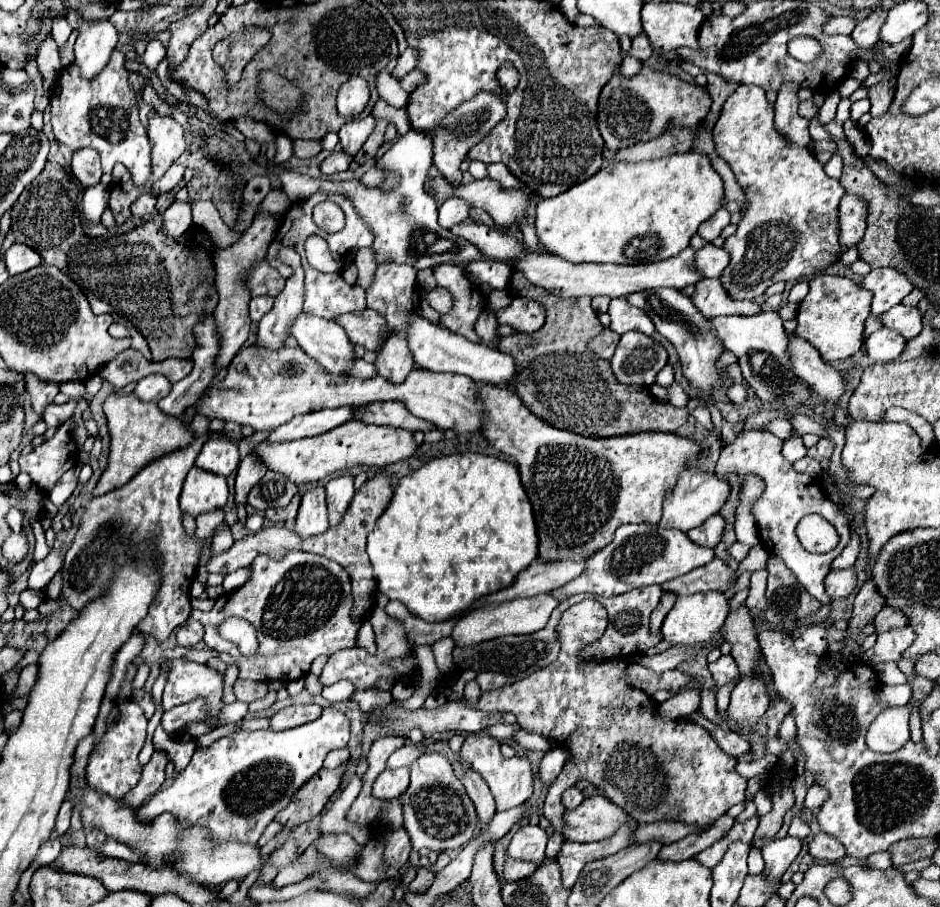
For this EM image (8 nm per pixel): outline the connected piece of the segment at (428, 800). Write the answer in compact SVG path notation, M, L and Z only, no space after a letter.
M434 749L422 753L410 765L410 785L402 793L400 803L404 811L404 829L410 833L414 851L430 849L438 853L446 849L460 849L476 835L478 817L474 803L470 801L460 779L454 775L448 759Z

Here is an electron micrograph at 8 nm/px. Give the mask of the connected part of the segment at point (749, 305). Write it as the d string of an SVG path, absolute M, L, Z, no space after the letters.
M702 279L696 283L696 291L692 293L690 301L696 305L704 317L718 317L718 315L754 315L760 313L760 305L754 301L730 301L722 283L718 279Z

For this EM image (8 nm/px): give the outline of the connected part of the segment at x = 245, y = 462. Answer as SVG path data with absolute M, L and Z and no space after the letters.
M248 455L242 459L240 467L238 467L238 475L236 475L236 505L246 505L246 497L250 493L250 489L264 477L268 469L258 461L258 457Z

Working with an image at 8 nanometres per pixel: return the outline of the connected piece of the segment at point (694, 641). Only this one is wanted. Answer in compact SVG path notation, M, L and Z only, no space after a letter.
M706 591L688 597L678 597L676 605L666 615L662 625L664 641L668 641L670 645L688 645L688 647L704 645L720 631L726 615L728 615L728 599L720 591Z

